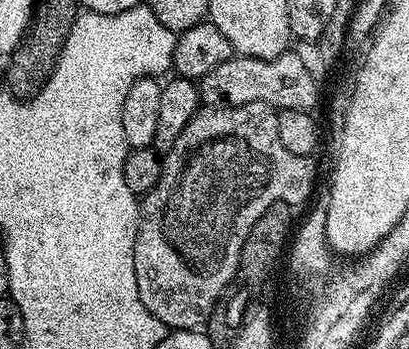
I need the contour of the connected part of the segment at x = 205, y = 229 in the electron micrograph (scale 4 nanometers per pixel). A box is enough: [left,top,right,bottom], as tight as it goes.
[133,102,316,330]

